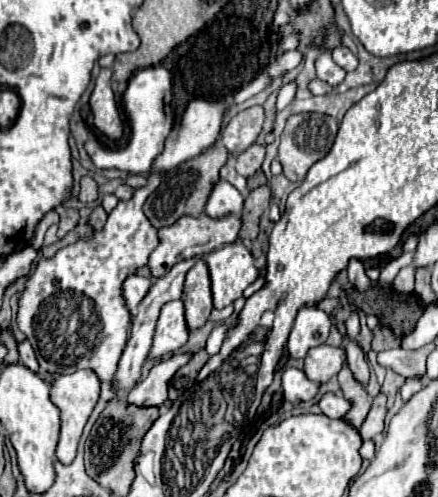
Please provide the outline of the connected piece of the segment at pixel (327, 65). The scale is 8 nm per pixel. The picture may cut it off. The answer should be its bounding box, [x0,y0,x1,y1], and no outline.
[317,52,345,86]

